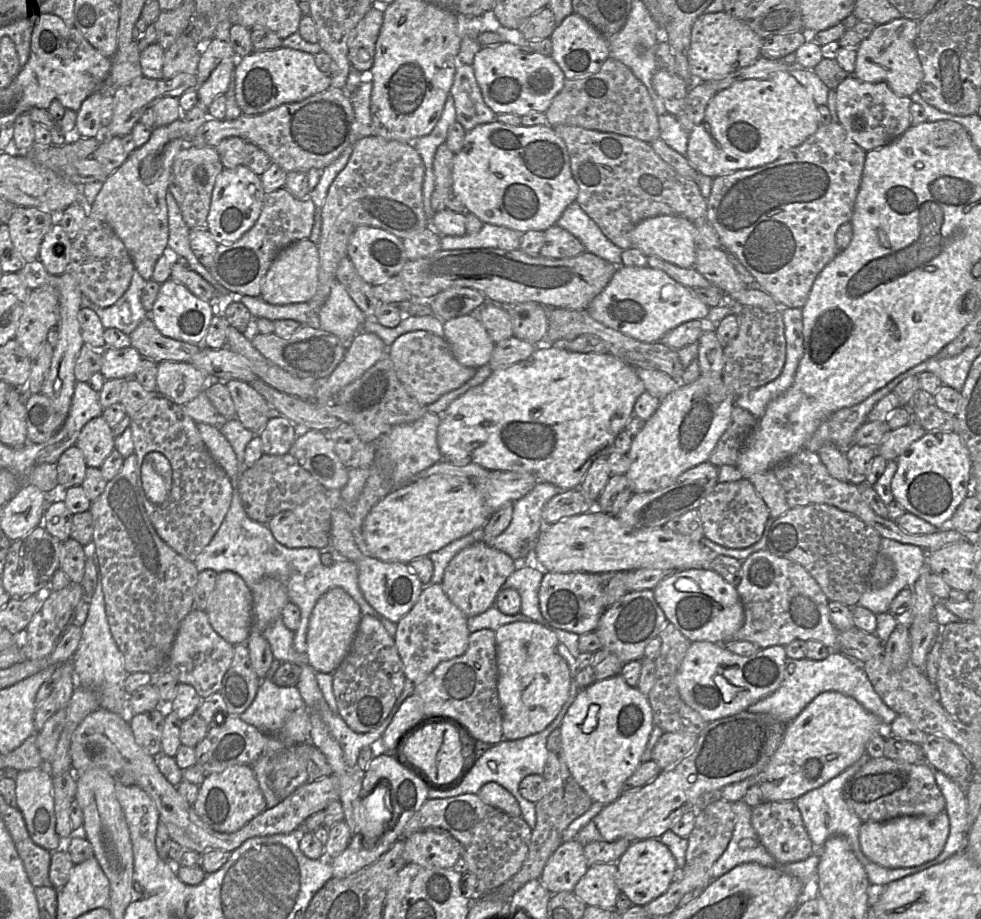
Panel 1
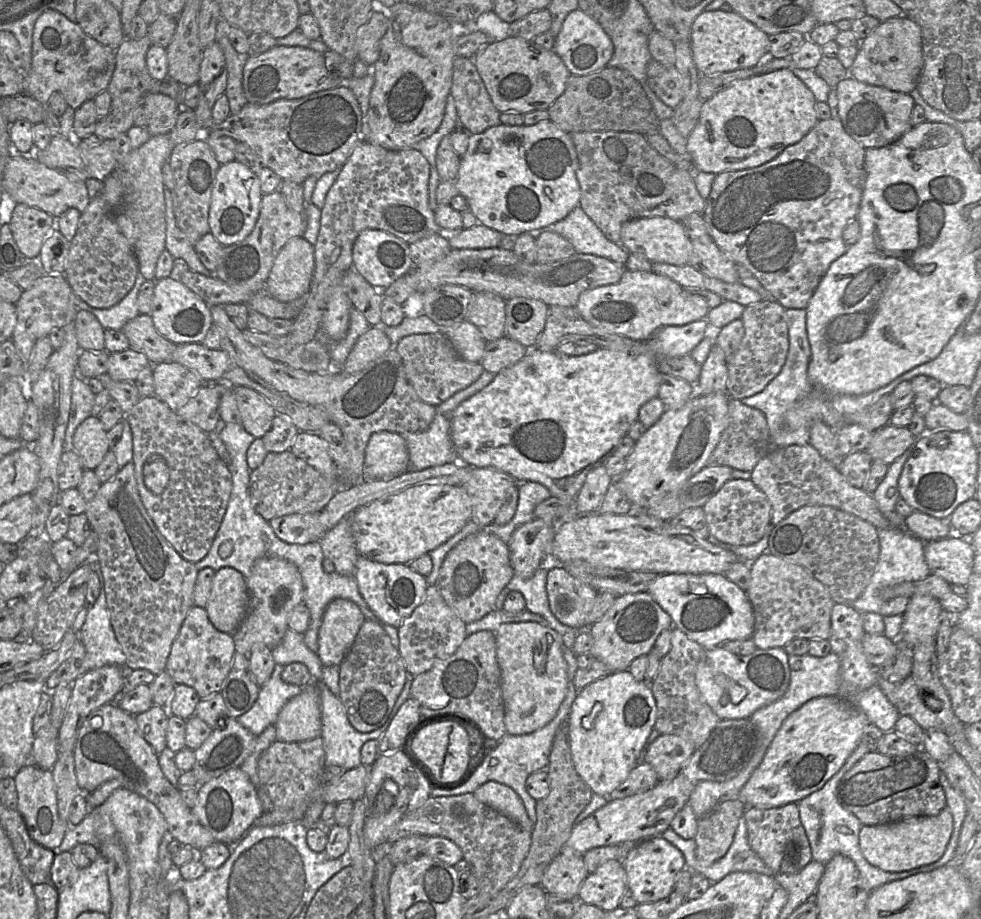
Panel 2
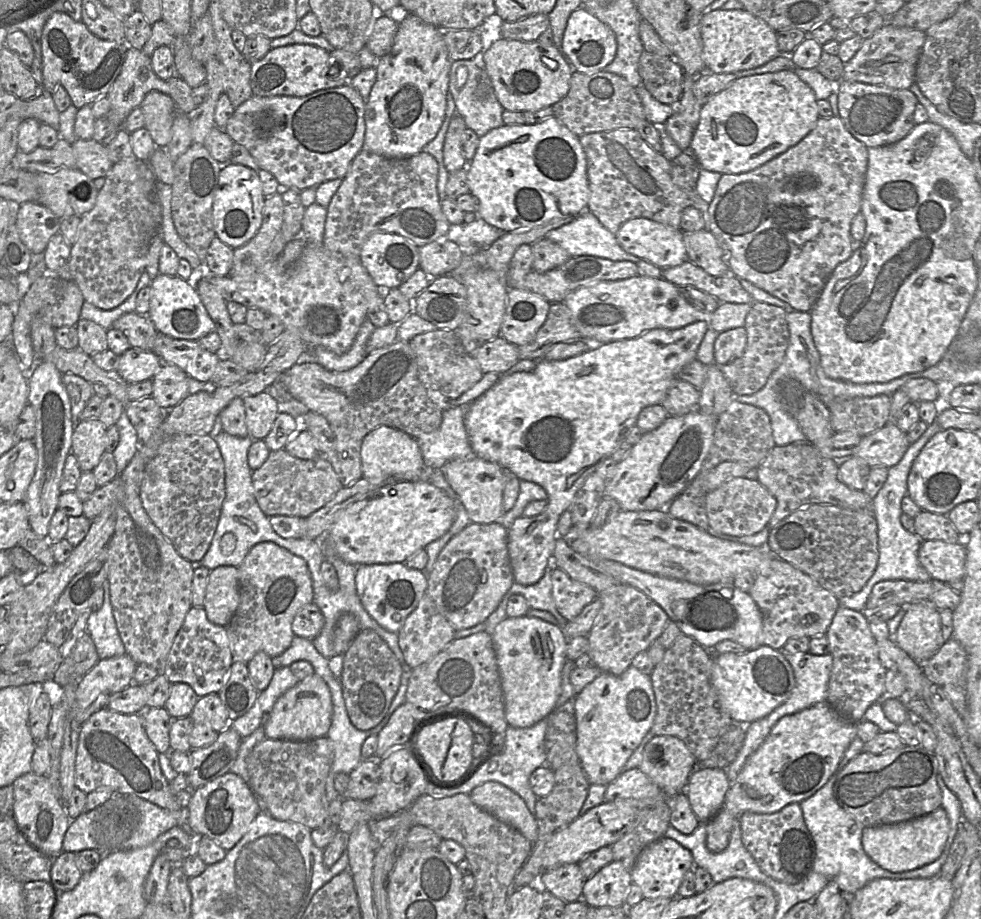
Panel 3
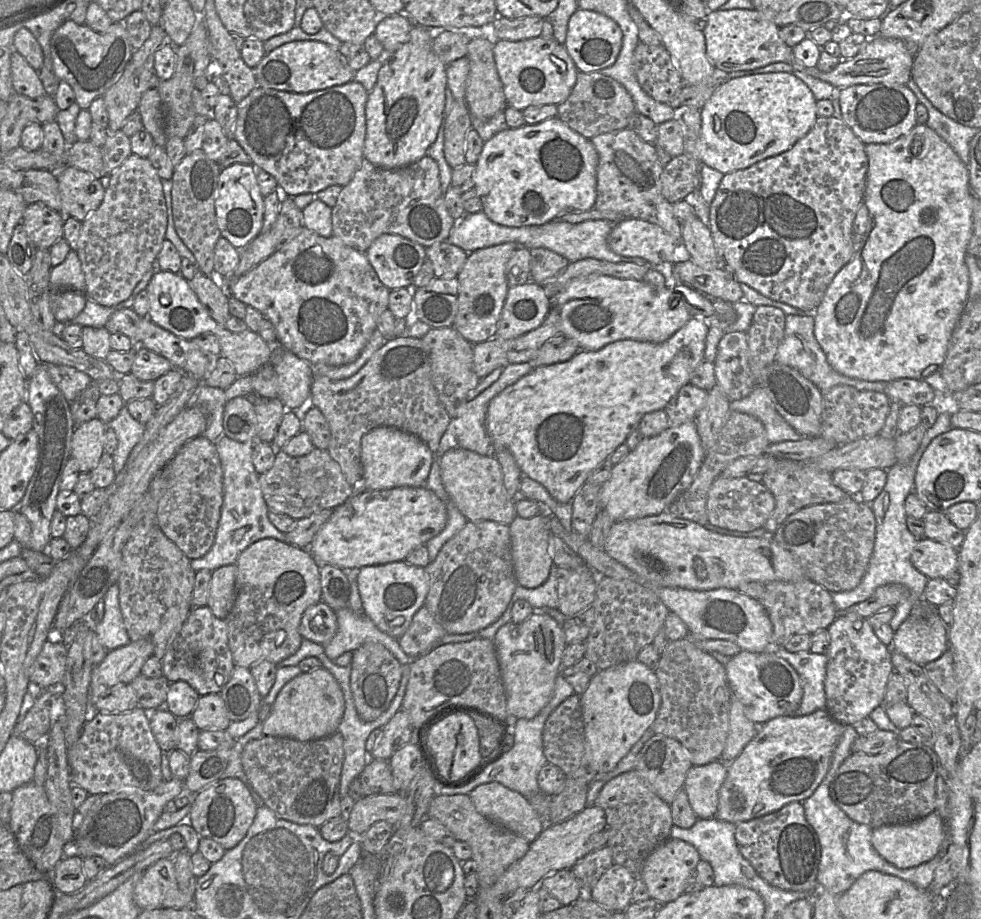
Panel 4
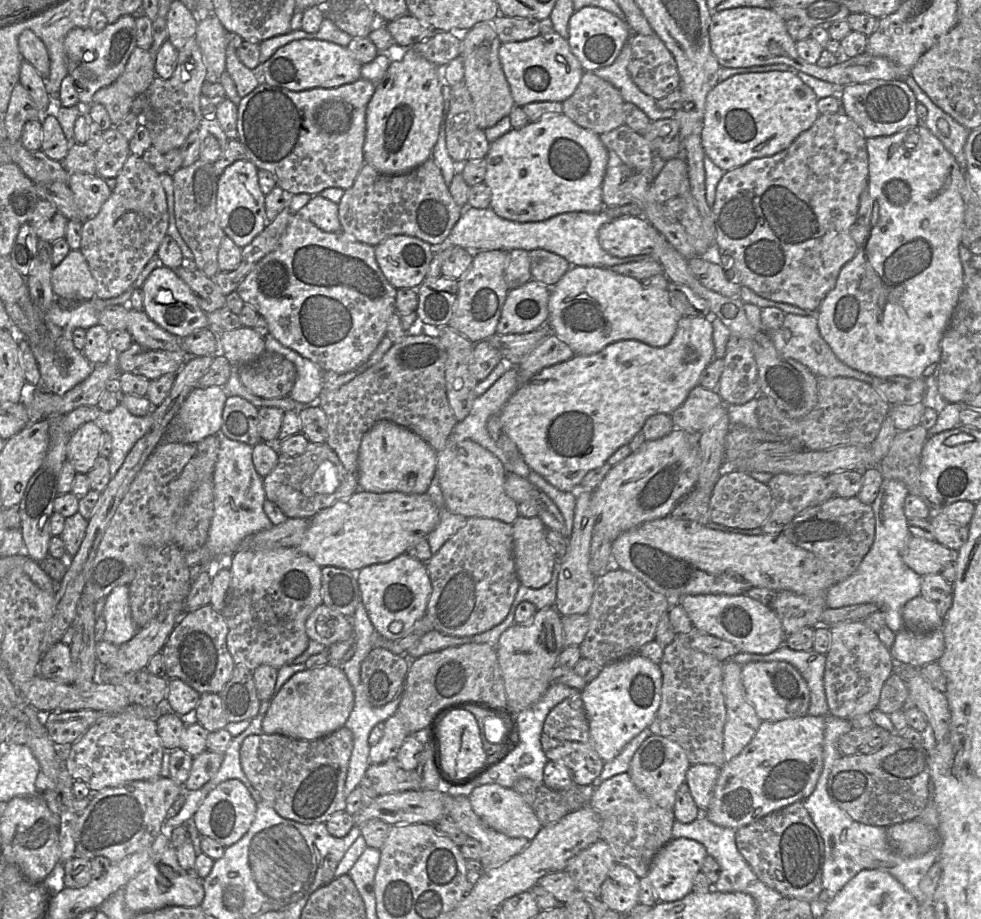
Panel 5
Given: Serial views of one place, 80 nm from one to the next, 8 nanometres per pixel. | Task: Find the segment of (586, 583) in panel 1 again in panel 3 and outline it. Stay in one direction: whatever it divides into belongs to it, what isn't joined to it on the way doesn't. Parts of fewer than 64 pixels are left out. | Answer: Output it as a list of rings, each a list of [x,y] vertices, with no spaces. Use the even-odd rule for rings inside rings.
[[[560,568],[552,572],[552,594],[558,612],[567,621],[575,619],[598,597],[595,589],[571,578]]]

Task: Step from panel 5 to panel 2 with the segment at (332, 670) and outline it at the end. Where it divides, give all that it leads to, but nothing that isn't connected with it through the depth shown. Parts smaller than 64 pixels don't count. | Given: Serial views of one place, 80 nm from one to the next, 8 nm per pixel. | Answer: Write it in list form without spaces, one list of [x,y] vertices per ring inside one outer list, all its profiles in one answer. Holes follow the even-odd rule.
[[[314,683],[305,686],[300,694],[289,700],[278,714],[274,724],[277,740],[283,742],[301,742],[321,736],[322,722],[320,698]]]

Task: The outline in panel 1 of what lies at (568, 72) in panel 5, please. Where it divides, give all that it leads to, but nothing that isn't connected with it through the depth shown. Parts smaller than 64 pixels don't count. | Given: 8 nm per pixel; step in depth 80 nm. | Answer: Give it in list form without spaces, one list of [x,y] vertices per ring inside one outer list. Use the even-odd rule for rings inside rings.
[[[502,42],[482,46],[476,53],[472,66],[484,101],[496,114],[512,113],[523,116],[533,111],[545,112],[552,99],[563,88],[566,79],[551,56],[540,54],[527,42]]]

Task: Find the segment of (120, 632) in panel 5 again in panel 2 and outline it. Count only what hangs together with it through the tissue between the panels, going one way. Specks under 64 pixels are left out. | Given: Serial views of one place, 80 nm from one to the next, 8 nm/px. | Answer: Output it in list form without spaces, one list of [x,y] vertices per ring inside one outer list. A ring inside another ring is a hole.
[[[94,564],[99,580],[100,594],[89,608],[85,623],[79,631],[79,638],[86,650],[88,671],[105,665],[116,665],[126,670],[126,656],[111,625],[103,574]]]

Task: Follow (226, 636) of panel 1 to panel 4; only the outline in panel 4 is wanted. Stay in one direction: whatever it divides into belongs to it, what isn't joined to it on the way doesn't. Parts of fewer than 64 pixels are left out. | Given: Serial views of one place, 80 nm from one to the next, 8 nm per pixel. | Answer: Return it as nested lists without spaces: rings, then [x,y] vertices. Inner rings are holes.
[[[235,564],[222,566],[211,572],[206,606],[218,619],[225,620],[234,605],[235,581]]]

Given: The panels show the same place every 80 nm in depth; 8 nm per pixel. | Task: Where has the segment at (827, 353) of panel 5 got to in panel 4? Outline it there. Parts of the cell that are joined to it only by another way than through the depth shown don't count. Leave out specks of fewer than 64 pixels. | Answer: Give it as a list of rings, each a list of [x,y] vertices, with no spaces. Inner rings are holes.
[[[786,315],[785,336],[778,347],[775,361],[798,370],[805,378],[810,380],[821,392],[827,391],[834,386],[848,385],[858,390],[883,392],[889,382],[865,381],[844,376],[834,370],[827,361],[827,357],[818,343],[814,334],[815,319],[808,315]]]

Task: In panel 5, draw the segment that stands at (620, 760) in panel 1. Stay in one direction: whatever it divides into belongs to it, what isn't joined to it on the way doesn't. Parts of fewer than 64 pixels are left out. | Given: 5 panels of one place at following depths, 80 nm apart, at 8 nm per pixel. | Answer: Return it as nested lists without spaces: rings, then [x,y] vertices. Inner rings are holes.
[[[638,653],[605,665],[598,676],[586,684],[581,691],[581,698],[588,717],[593,747],[604,762],[615,758],[635,736],[649,728],[661,703],[661,686],[659,665]]]

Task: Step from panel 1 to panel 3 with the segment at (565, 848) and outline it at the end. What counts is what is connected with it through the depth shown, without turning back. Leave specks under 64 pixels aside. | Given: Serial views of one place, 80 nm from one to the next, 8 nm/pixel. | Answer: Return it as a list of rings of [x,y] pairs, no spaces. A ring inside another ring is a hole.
[[[566,864],[543,872],[538,878],[538,886],[565,903],[572,903],[582,899],[586,880],[579,864]]]

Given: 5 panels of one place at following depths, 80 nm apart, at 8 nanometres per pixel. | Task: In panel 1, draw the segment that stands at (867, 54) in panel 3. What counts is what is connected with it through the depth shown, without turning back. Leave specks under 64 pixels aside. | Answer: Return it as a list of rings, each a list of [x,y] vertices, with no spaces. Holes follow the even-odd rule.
[[[905,17],[876,25],[870,36],[856,47],[853,75],[864,82],[886,83],[896,95],[910,97],[919,91],[923,80],[923,69],[915,47],[917,35],[918,21]]]

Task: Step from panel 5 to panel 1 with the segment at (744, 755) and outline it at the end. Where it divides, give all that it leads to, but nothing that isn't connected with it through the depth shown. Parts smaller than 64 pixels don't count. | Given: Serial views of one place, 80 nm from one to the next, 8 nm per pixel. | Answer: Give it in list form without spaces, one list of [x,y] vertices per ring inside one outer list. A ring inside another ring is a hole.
[[[837,691],[815,697],[790,721],[783,739],[761,775],[763,802],[794,801],[824,785],[853,765],[866,751],[869,739],[886,727],[856,699]]]

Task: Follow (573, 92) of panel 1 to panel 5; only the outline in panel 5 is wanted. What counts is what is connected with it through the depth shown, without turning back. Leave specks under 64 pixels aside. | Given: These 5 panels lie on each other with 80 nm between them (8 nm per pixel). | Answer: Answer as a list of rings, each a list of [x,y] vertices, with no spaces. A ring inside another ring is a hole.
[[[584,71],[574,93],[562,102],[562,114],[577,125],[601,135],[625,124],[624,103],[620,92],[610,82],[597,76],[593,71]]]

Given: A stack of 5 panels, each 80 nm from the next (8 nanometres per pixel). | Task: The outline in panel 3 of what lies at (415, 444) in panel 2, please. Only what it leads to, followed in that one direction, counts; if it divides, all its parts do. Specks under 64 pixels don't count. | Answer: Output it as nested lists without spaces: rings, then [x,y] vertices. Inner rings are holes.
[[[461,405],[443,411],[439,428],[416,438],[426,469],[440,469],[451,460],[475,457],[464,423],[467,408]]]

